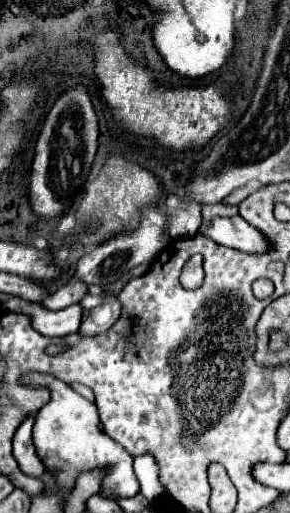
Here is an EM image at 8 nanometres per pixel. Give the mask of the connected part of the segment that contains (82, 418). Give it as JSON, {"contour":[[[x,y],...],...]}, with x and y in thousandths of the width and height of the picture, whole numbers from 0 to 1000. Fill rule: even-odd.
{"contour":[[[138,737],[145,749],[159,749],[179,764],[179,776],[166,788],[152,788],[117,819],[117,869],[145,885],[145,901],[159,901],[166,916],[200,912],[200,936],[214,955],[255,951],[255,936],[276,920],[310,912],[352,912],[386,908],[386,916],[366,924],[352,940],[345,963],[421,963],[421,967],[462,967],[483,959],[476,932],[455,912],[455,889],[379,850],[345,842],[345,815],[324,784],[303,784],[290,772],[276,772],[262,760],[248,760],[234,749],[193,741],[193,737]]]}

